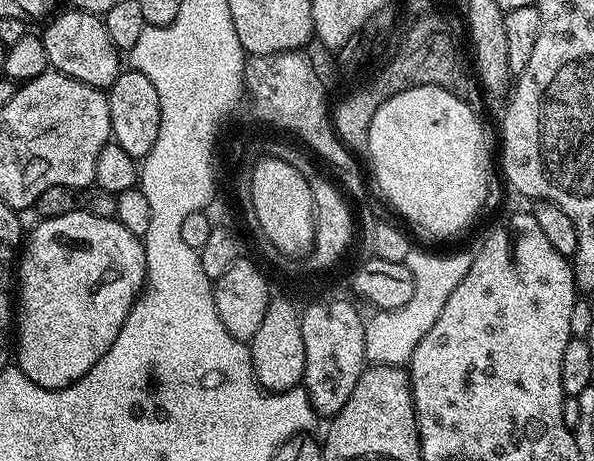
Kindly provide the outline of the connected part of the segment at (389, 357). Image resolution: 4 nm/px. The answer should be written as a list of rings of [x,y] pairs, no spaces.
[[[412,248],[406,253],[403,263],[405,268],[414,276],[416,283],[414,284],[414,296],[410,296],[410,300],[406,300],[406,304],[402,304],[402,308],[394,308],[393,310],[376,310],[373,318],[370,317],[364,324],[364,357],[369,363],[383,364],[386,366],[403,367],[405,364],[411,363],[414,356],[414,348],[418,348],[418,344],[422,344],[422,336],[426,336],[426,332],[430,332],[430,328],[434,328],[438,316],[442,313],[442,308],[446,304],[446,300],[450,300],[454,288],[458,288],[458,284],[462,284],[462,280],[466,276],[466,272],[470,272],[470,264],[473,255],[469,254],[431,254],[428,250],[418,250]]]

